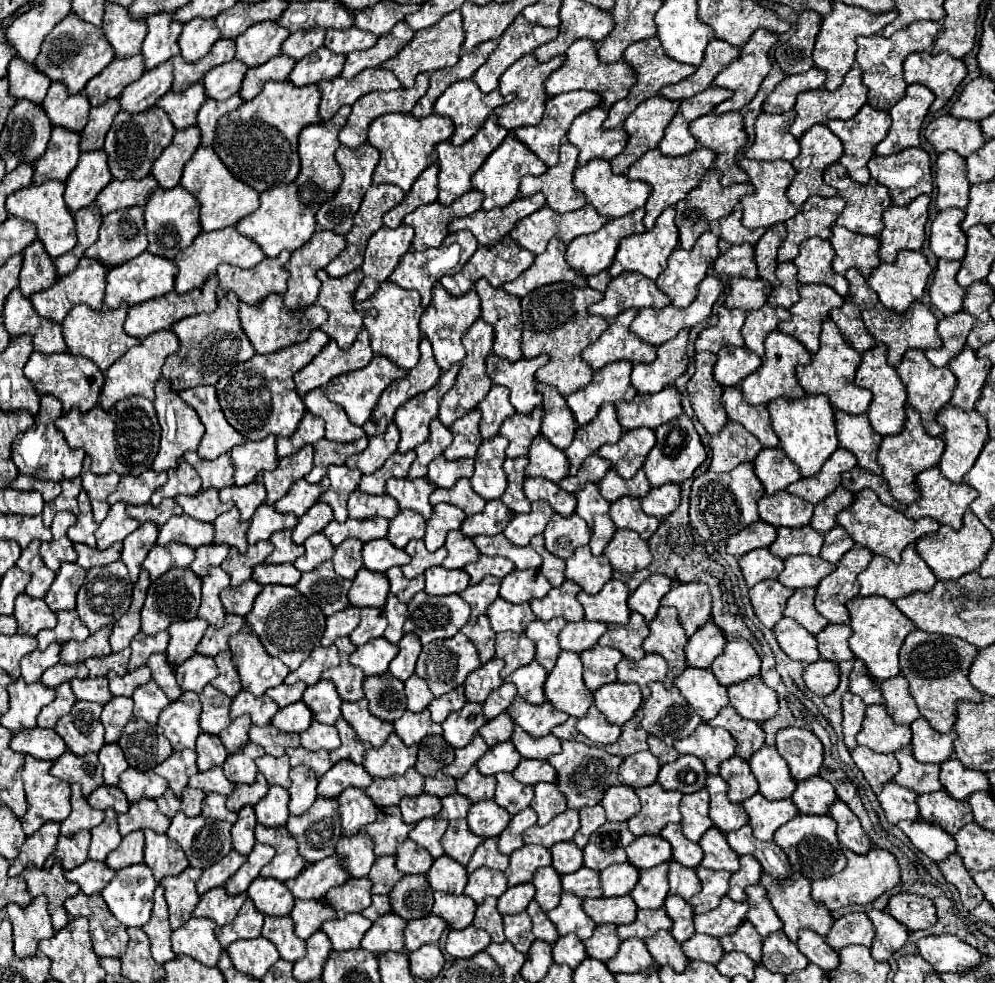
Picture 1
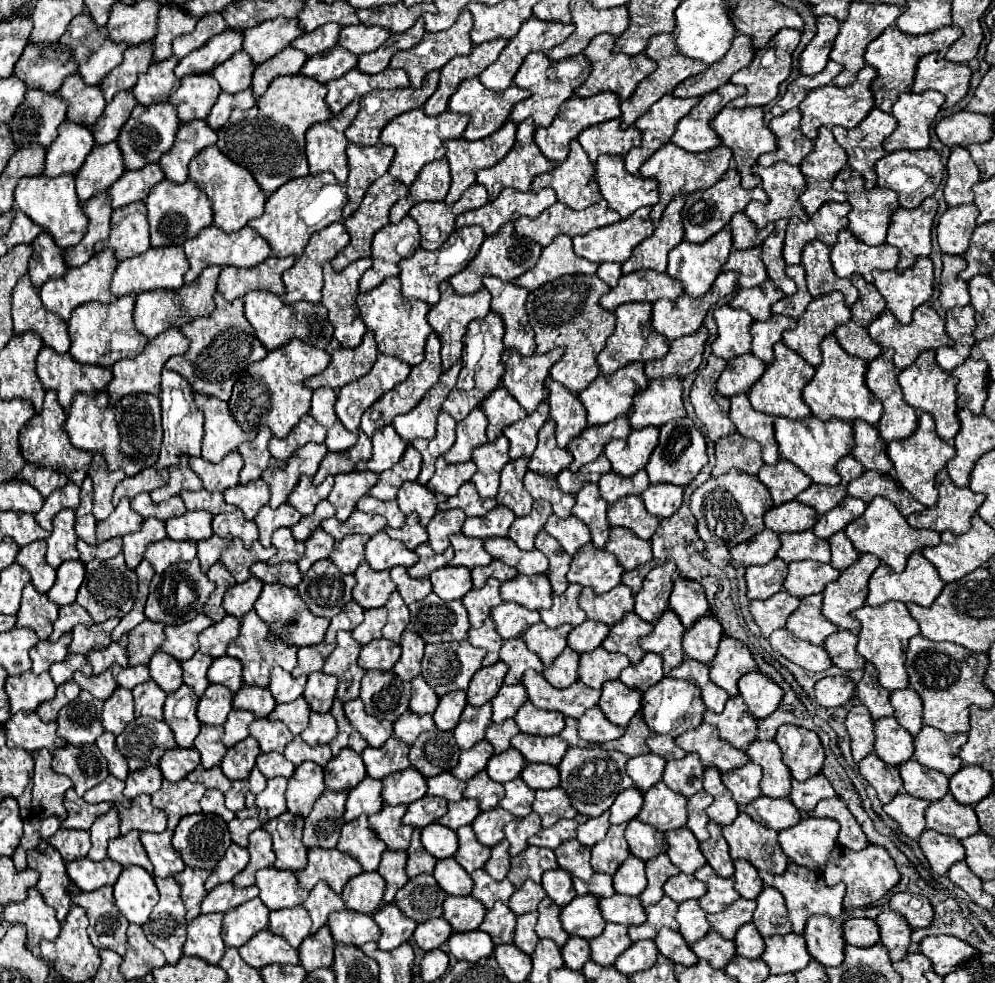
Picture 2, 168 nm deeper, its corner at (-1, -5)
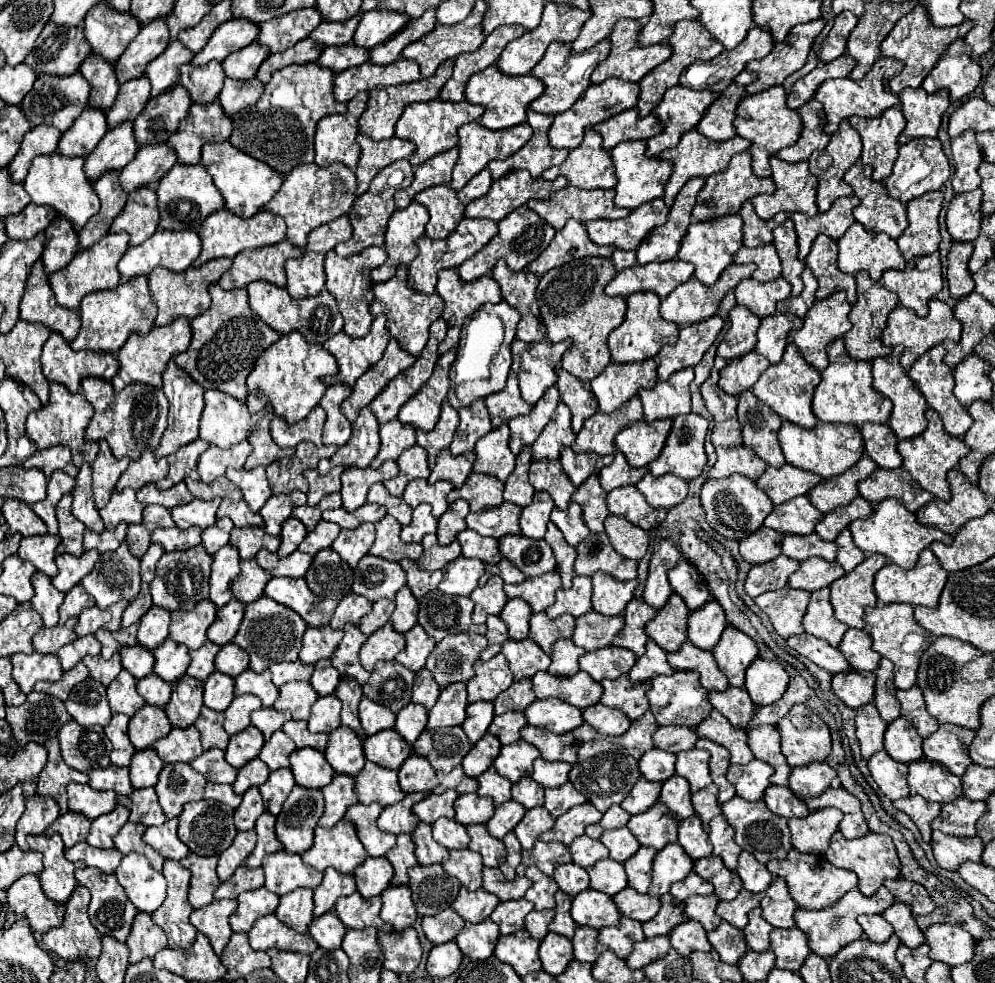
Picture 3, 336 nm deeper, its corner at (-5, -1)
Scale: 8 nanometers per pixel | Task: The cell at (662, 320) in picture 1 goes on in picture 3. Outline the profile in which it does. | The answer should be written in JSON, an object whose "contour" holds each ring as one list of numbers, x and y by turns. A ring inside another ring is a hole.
{"contour":[[730,264,722,274,720,278,716,280,716,284,712,286,706,286,702,282,698,282,696,278,690,278,688,282,684,282,682,286,678,286,672,294,668,294,664,300,662,300,662,306,660,306,660,316,664,320,670,320,670,322,676,322,680,328,682,326,688,326,688,324,694,324,694,322,702,322,710,316,716,314,722,298,736,288,736,284,744,278,750,278,752,272,756,270,756,264,744,264,744,266,738,266,738,264]]}

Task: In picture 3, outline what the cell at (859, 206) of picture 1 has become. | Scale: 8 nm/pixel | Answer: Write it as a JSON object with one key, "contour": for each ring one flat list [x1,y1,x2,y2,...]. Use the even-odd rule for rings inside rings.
{"contour":[[856,162,846,174,844,182,854,188,854,196,860,198,860,204,854,208,854,218,874,232,886,232,890,238,902,236,908,226,906,206,886,194,882,182,872,180,872,168]]}

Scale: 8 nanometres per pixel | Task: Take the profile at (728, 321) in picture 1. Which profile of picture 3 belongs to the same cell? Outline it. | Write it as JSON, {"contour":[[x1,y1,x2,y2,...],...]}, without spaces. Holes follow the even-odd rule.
{"contour":[[740,304,734,306,730,312,730,328,724,334,724,340,720,342,716,356,734,360,734,358,754,350,758,326,760,326,758,316,754,316,748,308,740,306]]}

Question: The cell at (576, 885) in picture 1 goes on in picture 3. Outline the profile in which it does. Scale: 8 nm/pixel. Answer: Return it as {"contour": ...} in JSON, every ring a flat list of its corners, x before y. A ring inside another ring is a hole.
{"contour":[[600,860,598,864,594,864,594,868,588,870,590,874,590,888,600,890,608,896,614,896,616,892,620,892,622,888,626,888,626,872,624,866,618,864,616,860],[606,888,618,888,618,890,606,890]]}

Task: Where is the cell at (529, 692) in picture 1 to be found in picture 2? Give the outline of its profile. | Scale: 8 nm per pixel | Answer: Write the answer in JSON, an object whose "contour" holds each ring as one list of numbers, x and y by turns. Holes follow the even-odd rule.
{"contour":[[524,672,522,676,522,686,526,688,528,700,536,704,540,710,550,710,550,712,562,712,564,716,572,718,582,718,586,710,594,708,600,698,600,690,592,690,584,686,580,680,564,690,558,690,550,686,542,674,538,672]]}

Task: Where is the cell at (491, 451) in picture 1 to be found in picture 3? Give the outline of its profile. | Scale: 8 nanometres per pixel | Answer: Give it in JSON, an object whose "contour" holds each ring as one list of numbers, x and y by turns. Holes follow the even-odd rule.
{"contour":[[502,424,500,428,492,430,488,436,476,442,474,472,496,476,502,482,512,474,516,456,508,448,510,442,508,436,510,436,508,424]]}

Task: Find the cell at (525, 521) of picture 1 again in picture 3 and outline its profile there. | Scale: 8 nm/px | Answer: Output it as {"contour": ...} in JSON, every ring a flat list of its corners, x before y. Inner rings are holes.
{"contour":[[536,492,532,504,522,510,520,526,522,534,534,540,542,540,546,534,546,524,550,520,550,512,554,510,554,500,546,492]]}

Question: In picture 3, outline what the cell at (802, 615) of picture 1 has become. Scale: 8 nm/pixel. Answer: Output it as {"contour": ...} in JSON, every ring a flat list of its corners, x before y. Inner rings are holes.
{"contour":[[828,588,812,592,812,598,810,598,810,604,808,604,802,624,808,634,826,640,834,648,838,648,838,644,842,642,842,636,848,630,848,626,838,622,834,616]]}

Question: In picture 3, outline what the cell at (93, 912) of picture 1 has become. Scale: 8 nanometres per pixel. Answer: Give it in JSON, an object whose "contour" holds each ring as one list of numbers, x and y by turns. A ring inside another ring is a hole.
{"contour":[[82,868,82,870,76,870,76,880,86,886,92,894,92,900,90,900,90,906,88,906,88,916,94,924,94,928,100,932,100,934,106,934,106,936,114,936,116,940,120,942,126,942,130,930,132,930,132,922,134,922,134,916,138,914,138,910,134,908,134,904,128,900,126,892,122,890,120,882,116,880,116,874,104,874,104,872,98,872,98,868]]}

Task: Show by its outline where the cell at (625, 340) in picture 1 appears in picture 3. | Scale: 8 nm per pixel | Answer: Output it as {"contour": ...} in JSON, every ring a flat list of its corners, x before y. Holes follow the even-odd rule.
{"contour":[[634,292,628,300,628,312,624,322,612,330,608,338,608,346,612,352,612,362,644,362,646,358,654,358,656,352,664,344,674,344,676,338,676,324,666,322,660,318,658,308,660,308,660,298,654,296,652,292]]}

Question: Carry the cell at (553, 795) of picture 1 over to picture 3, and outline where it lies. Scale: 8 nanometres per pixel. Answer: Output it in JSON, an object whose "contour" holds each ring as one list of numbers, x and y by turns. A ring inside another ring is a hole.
{"contour":[[566,782,558,788,546,788,546,810,558,818,562,816,564,812,568,812,572,806,578,806,578,804,584,804,586,802,586,796,582,796,572,782]]}

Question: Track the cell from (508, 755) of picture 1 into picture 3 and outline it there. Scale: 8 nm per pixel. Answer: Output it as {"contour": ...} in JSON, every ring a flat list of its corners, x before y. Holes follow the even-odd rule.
{"contour":[[518,740,514,744,502,746,498,758,494,760,494,768,512,782,520,782,524,776,530,776,532,762,540,756,538,748,532,744]]}

